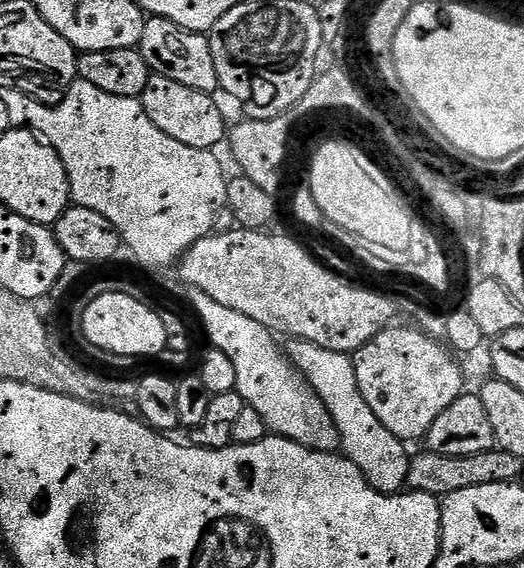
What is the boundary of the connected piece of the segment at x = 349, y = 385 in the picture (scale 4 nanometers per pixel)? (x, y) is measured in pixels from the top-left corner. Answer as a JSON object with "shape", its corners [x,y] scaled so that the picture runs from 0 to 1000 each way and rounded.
{"shape":[[[550,597],[540,618],[635,732],[656,805],[681,817],[683,827],[698,838],[698,849],[716,864],[729,870],[763,868],[775,854],[784,808],[773,789],[775,780],[742,761],[704,711],[697,710],[681,676],[676,632],[578,597]]]}

